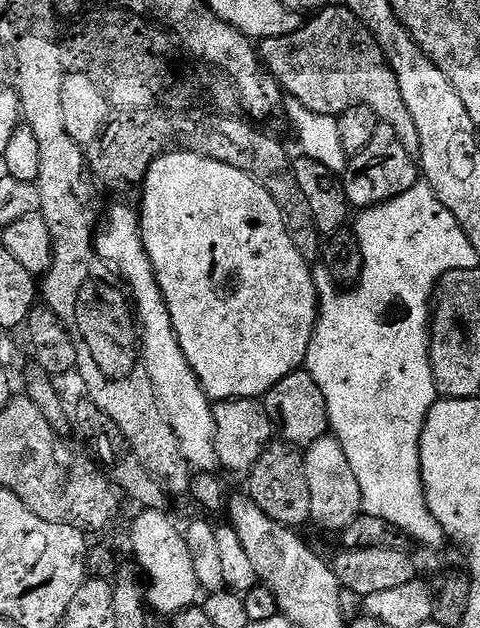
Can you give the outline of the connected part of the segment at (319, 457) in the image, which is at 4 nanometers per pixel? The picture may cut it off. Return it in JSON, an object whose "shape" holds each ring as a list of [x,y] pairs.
{"shape":[[[334,436],[319,438],[313,446],[307,447],[304,465],[312,497],[312,522],[324,530],[343,532],[362,513],[364,497],[358,476],[354,476],[346,452],[342,452],[342,444]]]}

